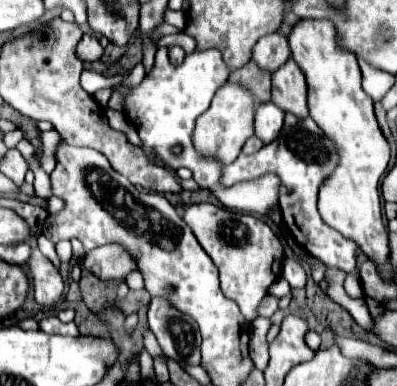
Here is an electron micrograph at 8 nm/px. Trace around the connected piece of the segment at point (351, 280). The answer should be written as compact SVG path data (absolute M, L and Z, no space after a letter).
M347 274L344 281L344 289L346 293L353 299L361 298L363 296L363 290L360 284L360 278L357 275Z

